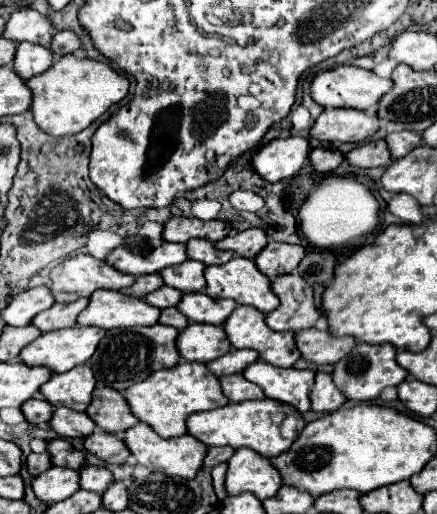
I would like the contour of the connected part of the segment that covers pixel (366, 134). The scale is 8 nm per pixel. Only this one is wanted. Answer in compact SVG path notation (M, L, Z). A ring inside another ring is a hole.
M325 108L311 128L311 136L323 142L363 142L379 130L377 114L353 108Z

